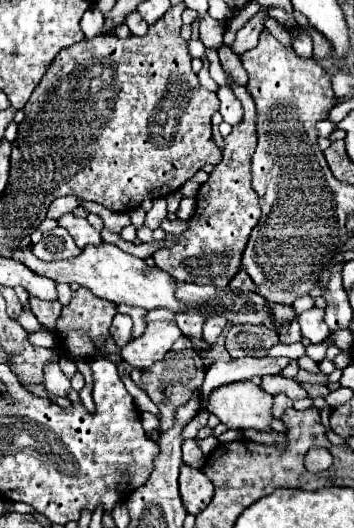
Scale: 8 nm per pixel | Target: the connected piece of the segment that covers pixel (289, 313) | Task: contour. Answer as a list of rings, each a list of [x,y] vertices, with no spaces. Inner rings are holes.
[[[270,304],[272,306],[272,312],[274,312],[274,320],[278,326],[282,326],[284,320],[292,320],[294,318],[294,310],[292,306],[286,306],[286,304]]]

